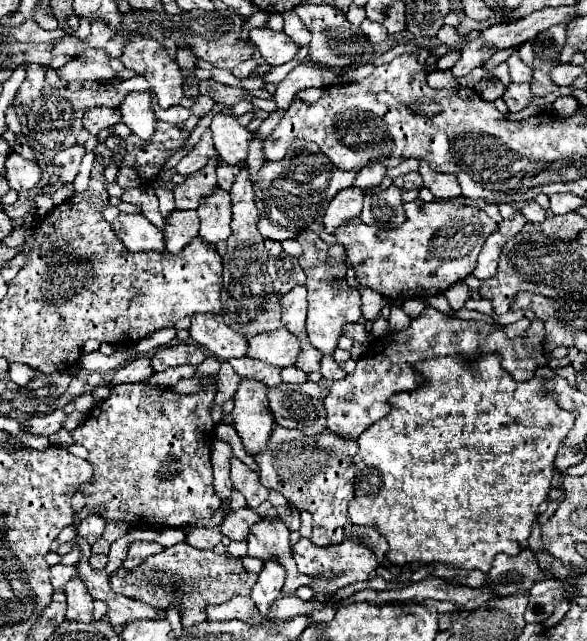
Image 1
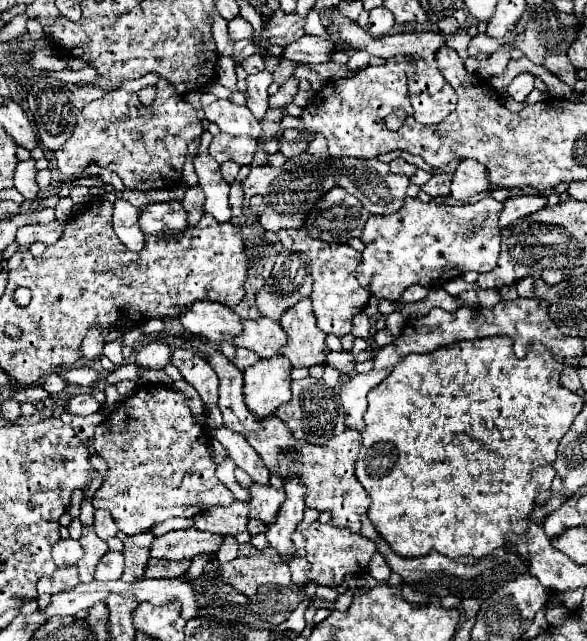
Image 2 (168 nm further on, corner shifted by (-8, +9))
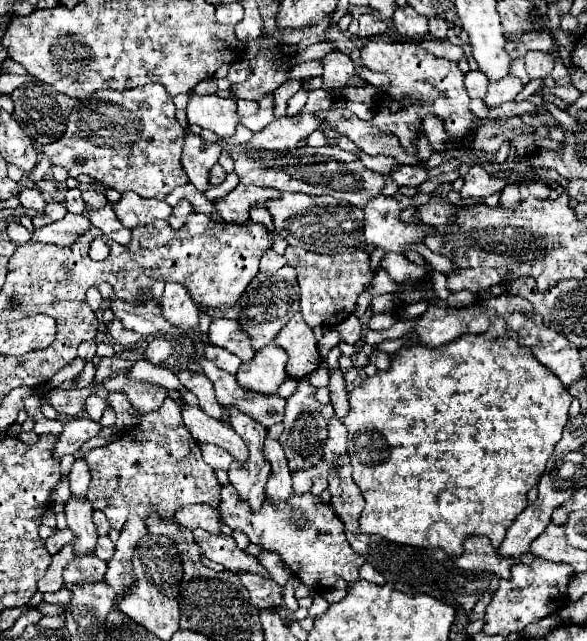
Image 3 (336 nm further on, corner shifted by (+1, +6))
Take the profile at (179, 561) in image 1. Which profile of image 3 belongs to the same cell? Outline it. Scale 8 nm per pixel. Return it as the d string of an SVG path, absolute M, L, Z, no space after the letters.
M243 573L239 575L243 585L247 587L251 601L257 609L273 609L279 607L283 601L283 587L279 587L275 581L265 581L257 577L255 573Z

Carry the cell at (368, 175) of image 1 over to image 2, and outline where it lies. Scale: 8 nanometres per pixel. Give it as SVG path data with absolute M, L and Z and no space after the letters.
M396 158L396 160L390 162L390 170L392 170L392 172L398 172L398 174L412 176L414 170L416 170L416 166L414 166L414 164L408 164L408 162L402 160L402 158Z

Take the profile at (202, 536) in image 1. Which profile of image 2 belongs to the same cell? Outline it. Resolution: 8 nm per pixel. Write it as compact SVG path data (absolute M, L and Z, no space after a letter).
M208 554L199 555L193 558L188 571L185 573L187 580L196 580L203 574L205 566L211 561Z

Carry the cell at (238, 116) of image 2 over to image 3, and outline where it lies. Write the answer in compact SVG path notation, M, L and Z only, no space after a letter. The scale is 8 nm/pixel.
M189 93L187 121L191 125L199 125L201 129L213 131L221 139L231 137L239 123L237 101L233 97L221 99L217 95Z

